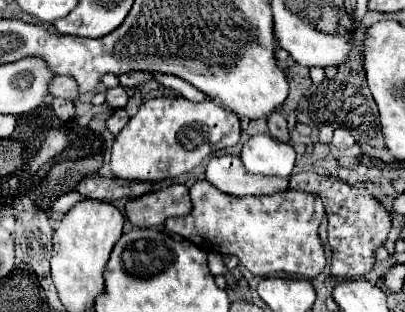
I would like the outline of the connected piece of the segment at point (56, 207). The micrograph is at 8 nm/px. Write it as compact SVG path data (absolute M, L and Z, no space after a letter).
M69 192L63 194L61 197L59 197L57 200L55 200L50 209L44 212L50 219L57 220L59 218L56 217L59 213L66 213L68 212L73 205L75 205L77 202L85 199L82 195L80 195L77 192Z

